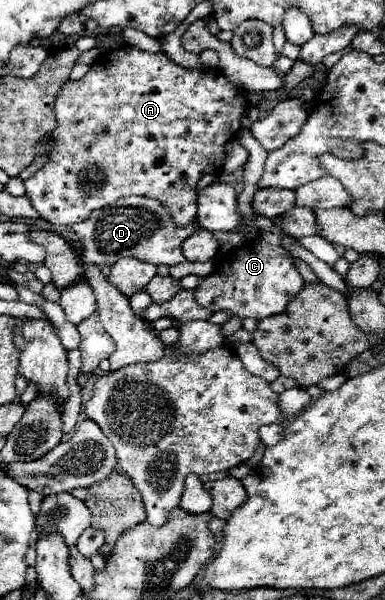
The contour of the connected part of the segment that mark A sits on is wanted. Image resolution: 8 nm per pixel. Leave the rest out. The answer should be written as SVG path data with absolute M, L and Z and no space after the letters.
M126 46L126 48L120 48L116 52L110 52L106 56L100 56L92 66L90 70L86 72L84 78L80 80L68 80L58 98L56 98L56 120L58 120L58 128L54 132L50 132L48 140L52 142L50 144L50 152L46 152L48 160L46 164L34 172L28 180L26 180L26 196L30 198L32 206L38 210L40 218L50 222L50 224L62 224L62 226L70 226L74 222L82 222L86 220L86 214L90 214L92 210L100 210L104 206L110 206L114 200L122 198L122 196L148 196L148 198L156 198L160 200L172 214L174 222L180 224L180 226L186 226L190 220L194 220L196 216L196 184L200 182L200 178L204 174L218 174L222 164L224 164L224 144L228 140L232 140L238 130L240 130L240 116L246 112L246 98L244 98L244 92L240 88L236 88L234 84L230 84L226 80L226 76L222 76L222 72L218 70L188 70L188 68L182 68L178 64L174 64L168 56L164 54L150 54L150 52L142 52L134 46Z

